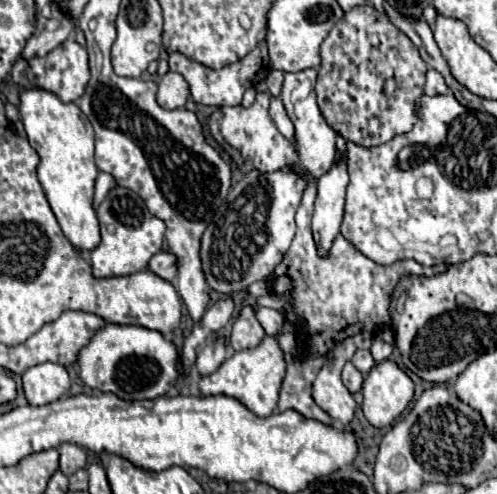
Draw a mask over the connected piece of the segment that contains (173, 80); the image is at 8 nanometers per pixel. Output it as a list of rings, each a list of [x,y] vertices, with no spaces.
[[[167,72],[159,80],[159,92],[157,92],[159,106],[169,108],[169,110],[183,108],[187,98],[189,98],[189,84],[185,82],[185,78],[181,74]]]

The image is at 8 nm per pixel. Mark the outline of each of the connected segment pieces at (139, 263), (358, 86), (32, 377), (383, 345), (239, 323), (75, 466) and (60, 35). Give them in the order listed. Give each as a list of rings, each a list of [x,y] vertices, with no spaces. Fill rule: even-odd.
[[[115,186],[107,198],[97,208],[101,242],[95,250],[91,250],[91,266],[93,276],[109,278],[109,276],[127,276],[147,268],[151,256],[155,256],[163,246],[165,224],[157,216],[153,216],[143,204],[141,196],[129,188]]]
[[[371,6],[349,10],[321,44],[317,102],[327,124],[359,146],[379,146],[413,128],[415,106],[423,96],[427,64],[415,44]]]
[[[43,362],[23,374],[23,392],[33,406],[43,406],[59,400],[71,388],[71,378],[65,366]]]
[[[375,338],[375,340],[373,340],[371,354],[373,354],[373,358],[375,358],[377,362],[383,362],[383,360],[387,360],[387,358],[391,356],[391,352],[393,352],[393,344],[389,344],[389,342],[381,340],[381,338]]]
[[[253,306],[243,308],[239,312],[235,324],[233,324],[233,332],[231,332],[231,338],[229,338],[231,348],[233,350],[255,348],[255,346],[261,344],[263,338],[265,338],[265,330],[255,318],[255,308]]]
[[[61,444],[59,448],[59,454],[61,454],[61,472],[65,476],[71,476],[73,472],[77,472],[79,468],[85,468],[87,466],[87,454],[83,452],[81,446],[77,444]]]
[[[65,16],[61,18],[61,26],[57,30],[53,30],[53,32],[47,32],[41,26],[41,20],[39,20],[39,26],[31,34],[31,38],[27,40],[27,44],[25,44],[23,52],[21,52],[21,58],[29,60],[33,56],[45,56],[45,54],[49,54],[53,48],[57,48],[63,40],[67,40],[71,36],[71,30],[73,30],[73,24]]]

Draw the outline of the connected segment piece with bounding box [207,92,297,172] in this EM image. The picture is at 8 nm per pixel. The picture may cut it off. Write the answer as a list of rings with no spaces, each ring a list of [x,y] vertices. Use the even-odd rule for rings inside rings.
[[[259,92],[255,102],[249,108],[243,106],[221,106],[209,116],[209,132],[223,148],[239,150],[243,162],[247,164],[245,170],[259,170],[259,172],[275,172],[281,168],[289,168],[297,160],[295,146],[275,128],[273,120],[269,118],[269,94]]]

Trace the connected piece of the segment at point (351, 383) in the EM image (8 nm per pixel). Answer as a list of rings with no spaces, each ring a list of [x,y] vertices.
[[[351,362],[345,364],[341,378],[343,378],[343,384],[347,386],[347,390],[351,394],[357,394],[361,390],[361,386],[363,386],[363,376],[361,376],[361,372]]]

